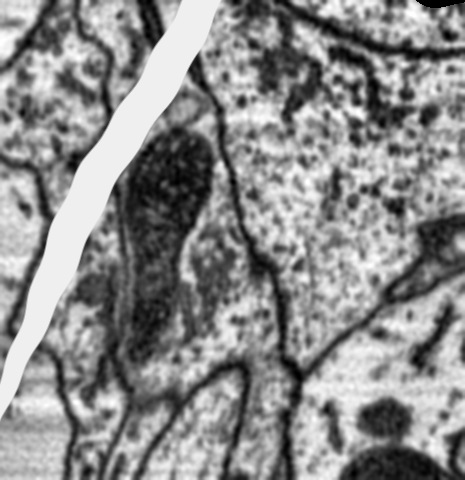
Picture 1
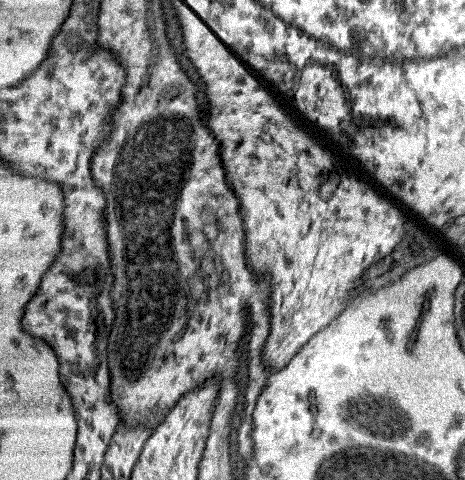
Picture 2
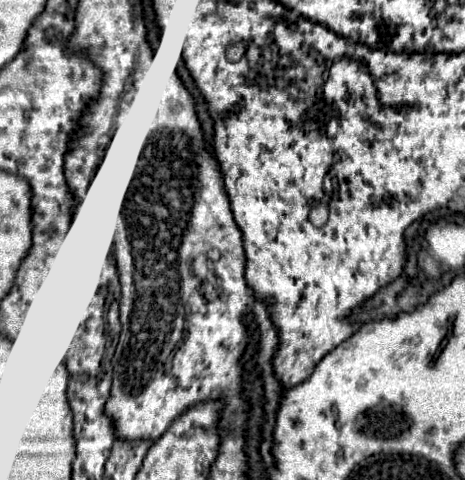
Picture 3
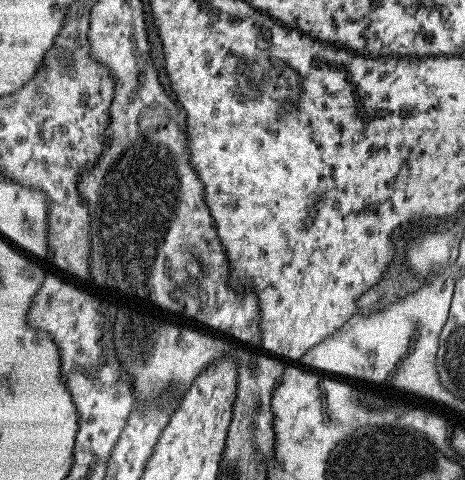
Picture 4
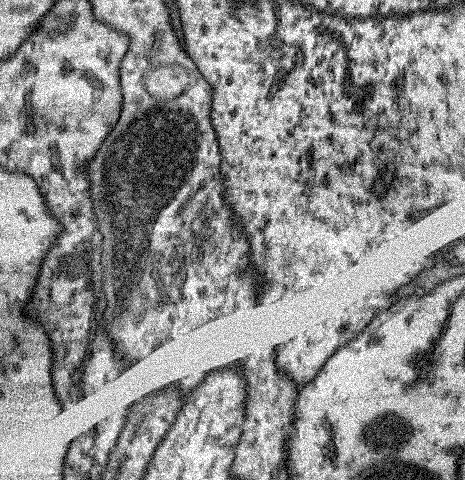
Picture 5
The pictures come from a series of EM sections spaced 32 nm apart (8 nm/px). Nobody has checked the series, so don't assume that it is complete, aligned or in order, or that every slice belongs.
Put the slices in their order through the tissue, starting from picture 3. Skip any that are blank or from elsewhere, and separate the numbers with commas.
3, 2, 4, 1, 5

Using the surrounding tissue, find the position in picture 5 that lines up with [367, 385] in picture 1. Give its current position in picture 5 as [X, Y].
[364, 398]

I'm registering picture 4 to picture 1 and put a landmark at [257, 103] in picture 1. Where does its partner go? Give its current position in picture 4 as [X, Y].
[234, 113]

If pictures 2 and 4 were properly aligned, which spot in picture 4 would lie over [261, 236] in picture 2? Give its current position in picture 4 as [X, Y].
[242, 269]

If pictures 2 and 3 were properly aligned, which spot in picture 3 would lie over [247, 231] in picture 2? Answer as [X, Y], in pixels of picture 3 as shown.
[250, 256]

